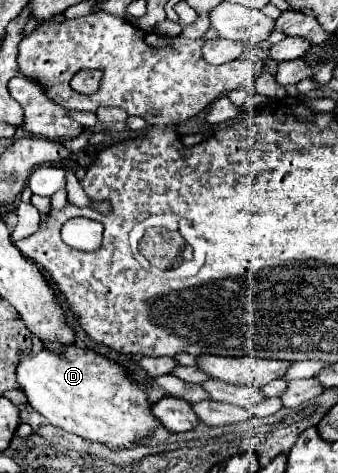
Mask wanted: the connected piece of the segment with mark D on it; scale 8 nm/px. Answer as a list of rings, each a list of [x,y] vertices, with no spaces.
[[[76,345],[62,347],[62,351],[62,355],[54,355],[48,349],[24,353],[16,369],[28,403],[52,425],[86,441],[102,443],[112,451],[132,449],[162,425],[152,413],[152,403],[144,387],[140,387],[122,365]]]

